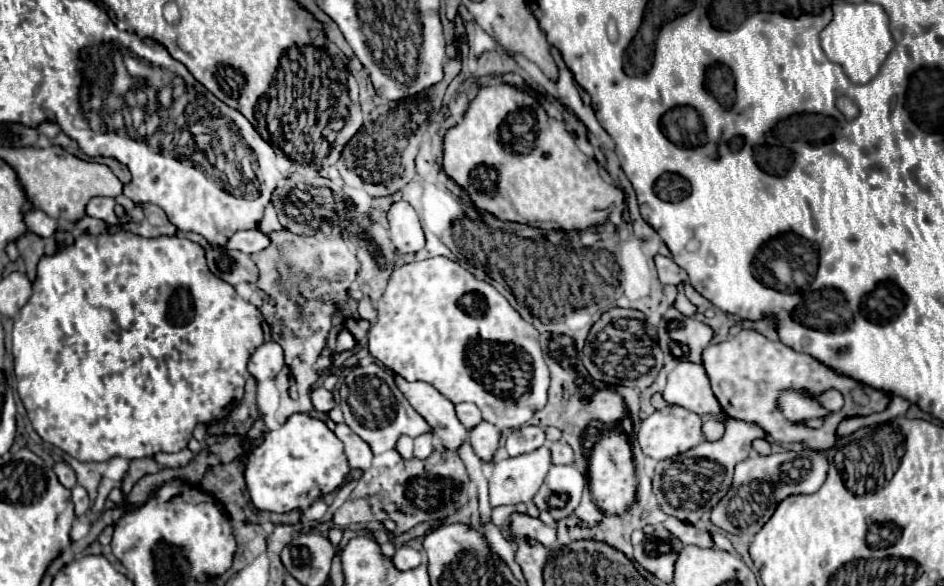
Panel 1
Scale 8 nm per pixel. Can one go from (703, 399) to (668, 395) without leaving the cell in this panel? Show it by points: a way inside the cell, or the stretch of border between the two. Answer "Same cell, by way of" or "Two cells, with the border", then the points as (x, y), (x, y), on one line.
Same cell, by way of (686, 400)

